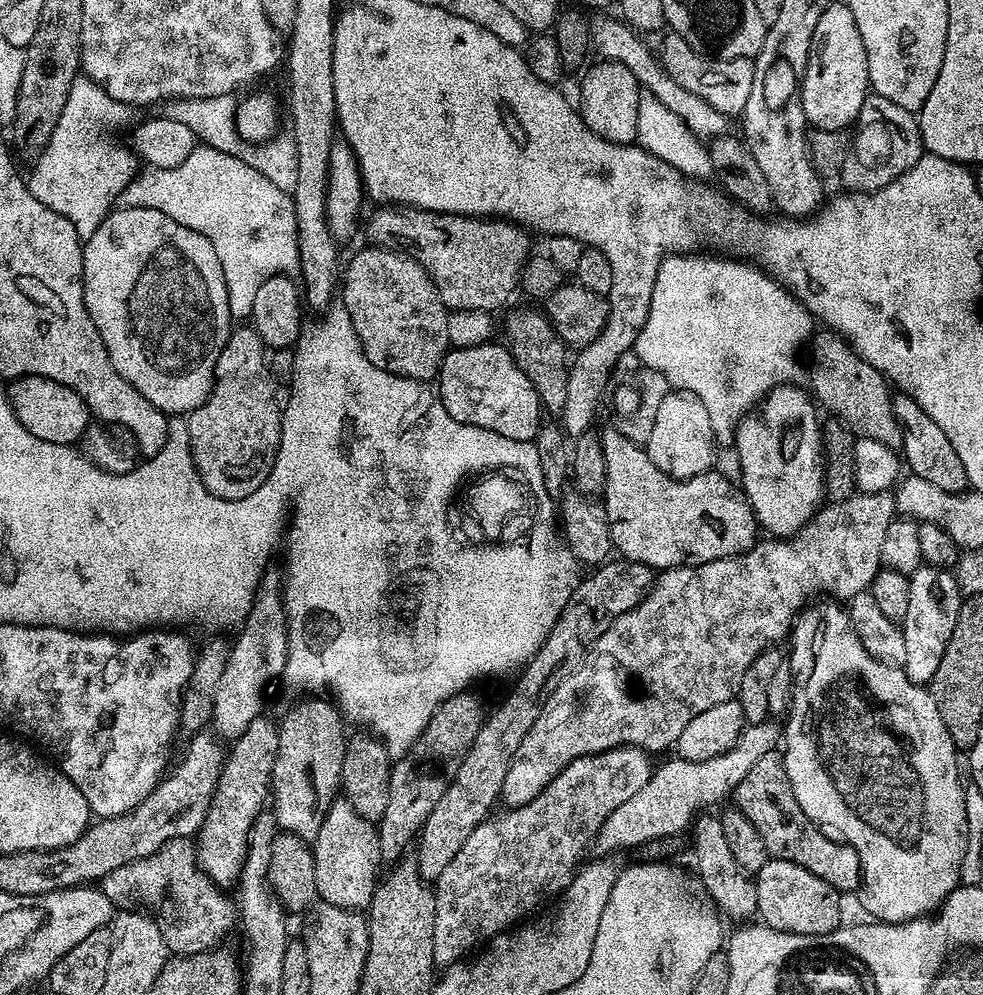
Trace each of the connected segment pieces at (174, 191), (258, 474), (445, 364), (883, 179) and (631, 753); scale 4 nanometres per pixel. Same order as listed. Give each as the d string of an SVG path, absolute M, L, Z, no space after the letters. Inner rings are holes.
M197 146L182 166L145 167L122 190L118 204L122 208L153 208L202 234L222 262L233 318L251 313L252 296L258 294L258 286L266 278L292 274L300 267L298 222L291 195L278 190L254 166L222 150Z
M251 326L237 327L229 336L216 367L216 381L212 384L212 392L193 412L187 413L186 419L190 430L192 460L196 463L196 473L200 475L200 483L204 484L218 498L237 500L246 498L246 494L254 494L262 482L270 474L280 449L281 401L276 401L277 385L274 383L269 368L269 357L262 338Z
M496 343L452 348L445 353L438 375L440 400L450 418L462 424L490 430L510 442L533 441L542 423L538 390L534 390L530 378L522 374L507 347Z
M870 94L862 102L852 136L852 148L840 171L839 183L849 192L877 192L925 155L919 119L890 98Z
M631 746L579 756L566 765L533 800L517 808L504 810L508 812L497 811L479 824L474 834L462 842L462 850L454 854L450 866L446 866L446 870L442 870L440 877L434 881L436 909L432 935L433 965L457 963L499 932L508 931L517 922L535 913L547 896L559 897L581 867L585 859L584 851L593 847L602 822L606 822L606 818L610 818L610 814L614 814L614 810L618 810L626 798L634 798L634 794L646 786L654 771L652 760L653 757L644 749Z

